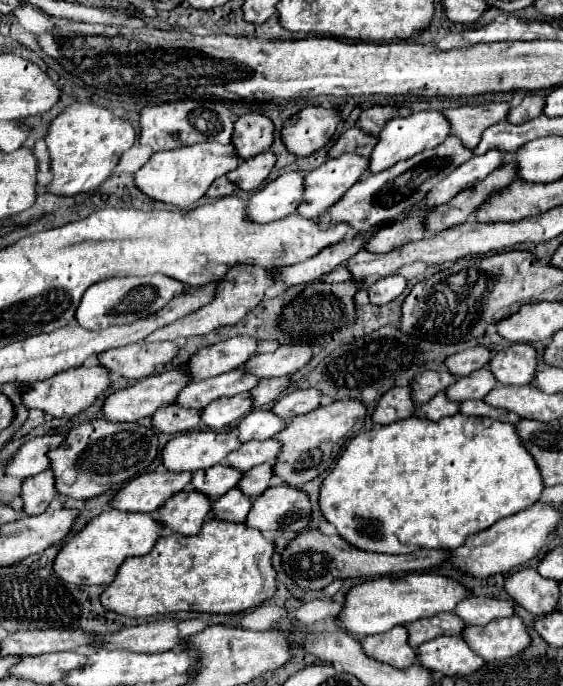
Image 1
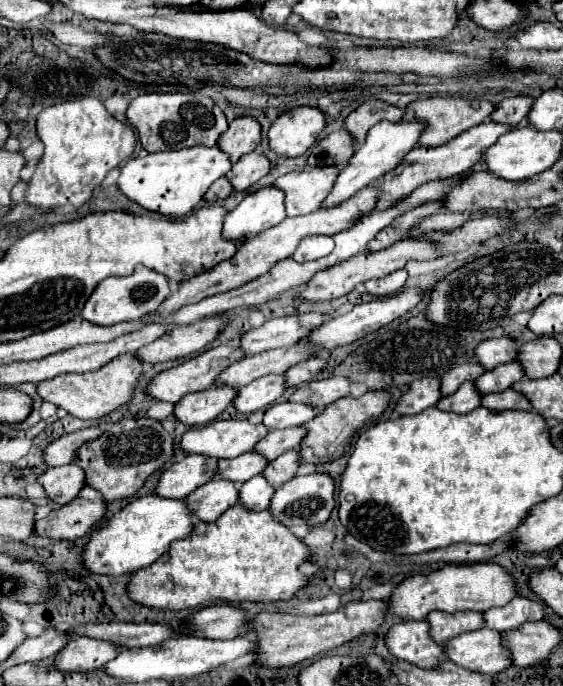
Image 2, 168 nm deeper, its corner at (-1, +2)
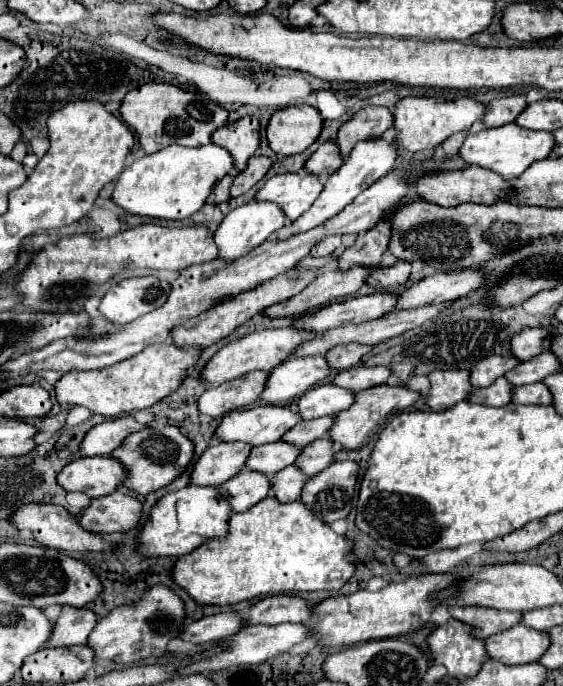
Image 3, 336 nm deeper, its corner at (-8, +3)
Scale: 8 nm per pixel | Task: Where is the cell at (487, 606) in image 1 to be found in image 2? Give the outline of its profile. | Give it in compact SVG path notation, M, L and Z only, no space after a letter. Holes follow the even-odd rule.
M516 596L506 606L496 606L484 612L484 622L488 628L494 628L498 632L508 632L512 628L518 628L522 622L542 620L544 608L540 602L530 598Z

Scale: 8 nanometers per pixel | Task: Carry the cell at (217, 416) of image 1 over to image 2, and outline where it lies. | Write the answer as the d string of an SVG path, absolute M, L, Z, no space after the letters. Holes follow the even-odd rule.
M264 376L260 380L254 380L242 388L236 390L236 398L232 402L234 410L240 414L252 414L256 410L264 410L272 406L276 400L280 400L286 392L284 388L284 376Z

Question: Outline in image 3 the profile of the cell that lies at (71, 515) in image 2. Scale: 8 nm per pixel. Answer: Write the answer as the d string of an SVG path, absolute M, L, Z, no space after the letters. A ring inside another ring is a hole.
M115 491L107 497L97 497L79 515L81 525L91 533L117 533L131 531L139 525L143 503L137 497Z

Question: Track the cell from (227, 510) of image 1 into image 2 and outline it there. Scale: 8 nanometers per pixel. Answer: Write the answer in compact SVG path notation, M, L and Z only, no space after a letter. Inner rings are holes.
M254 476L250 478L248 482L244 482L240 486L240 492L238 492L238 502L246 508L246 510L252 510L252 512L260 512L260 510L266 510L268 504L270 504L270 498L272 498L272 492L274 488L264 480L264 476Z

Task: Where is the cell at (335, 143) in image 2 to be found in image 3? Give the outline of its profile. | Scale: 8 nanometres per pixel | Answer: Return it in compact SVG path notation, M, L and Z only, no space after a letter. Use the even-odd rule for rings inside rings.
M327 141L327 143L319 145L319 149L307 159L305 169L313 175L327 177L327 175L335 173L341 165L343 165L343 157L339 155L339 149L335 147L333 141Z

